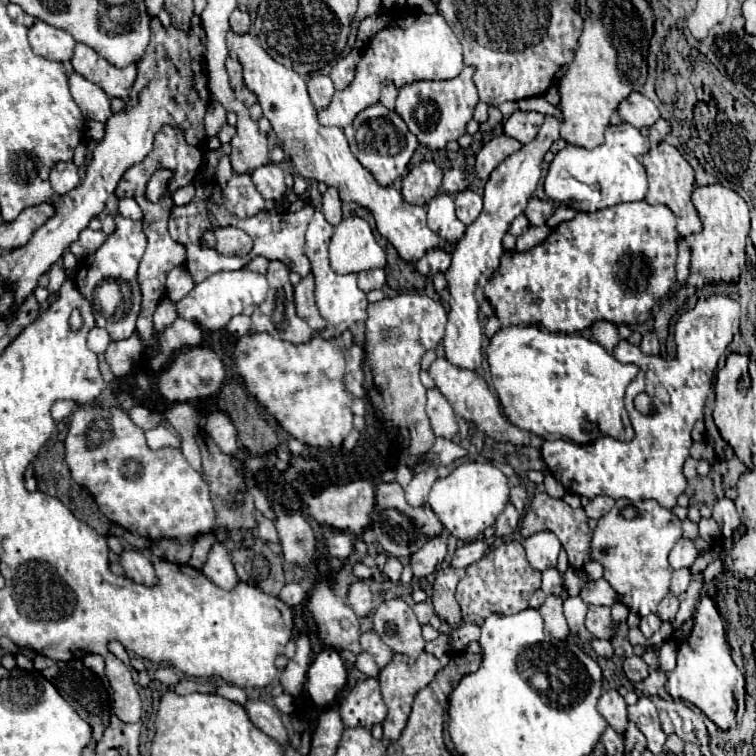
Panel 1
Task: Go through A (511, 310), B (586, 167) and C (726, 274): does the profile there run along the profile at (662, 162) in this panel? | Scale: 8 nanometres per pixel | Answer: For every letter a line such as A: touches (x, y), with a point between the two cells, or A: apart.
A: touches (670, 210)
B: touches (645, 170)
C: touches (697, 213)

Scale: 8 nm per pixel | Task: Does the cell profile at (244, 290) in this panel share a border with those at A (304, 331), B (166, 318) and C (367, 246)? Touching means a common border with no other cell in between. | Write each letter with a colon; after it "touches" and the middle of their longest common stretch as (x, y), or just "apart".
A: touches (267, 292)
B: touches (177, 310)
C: apart

